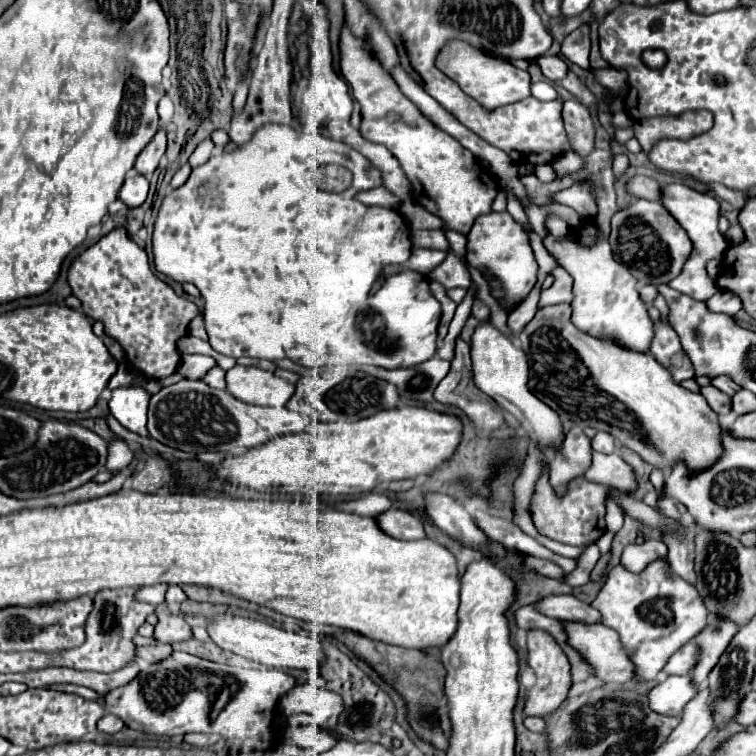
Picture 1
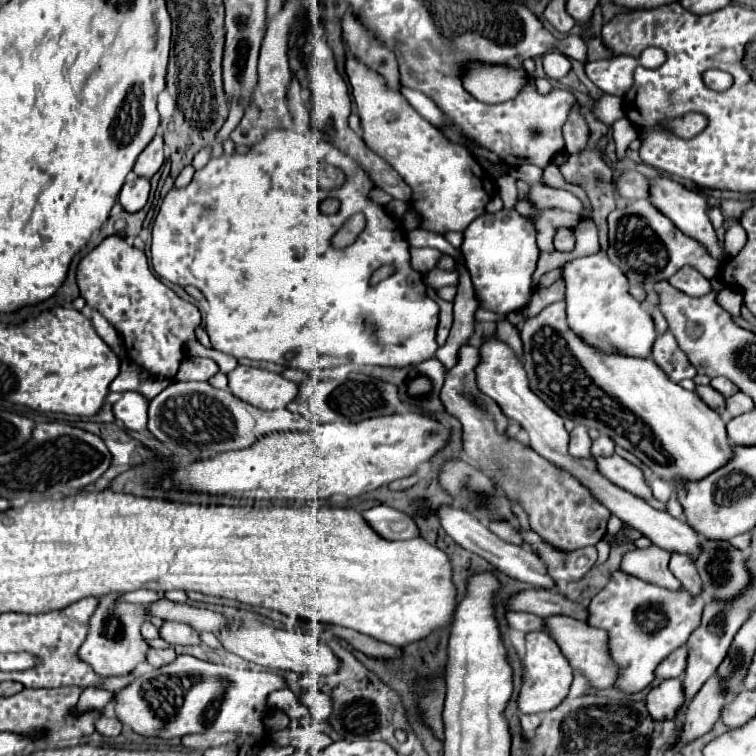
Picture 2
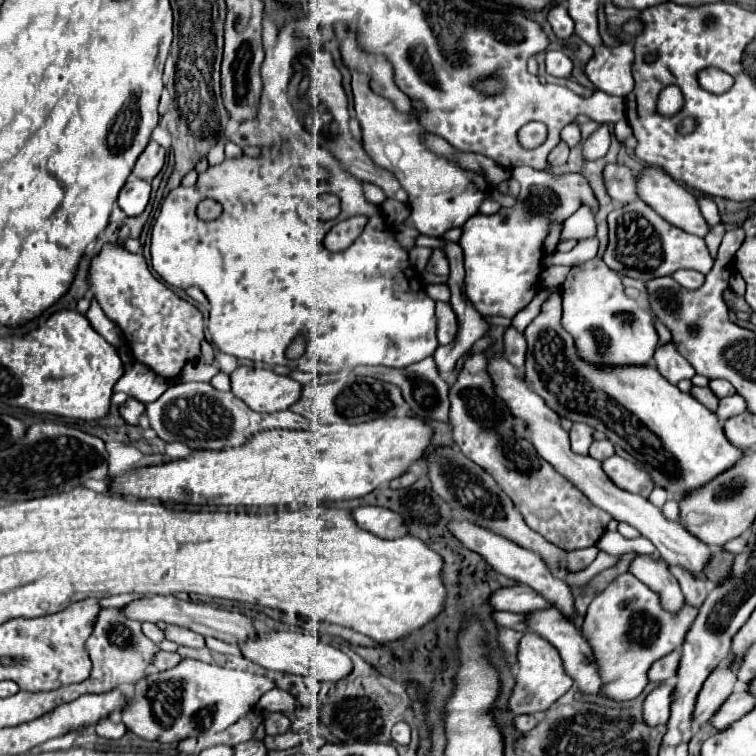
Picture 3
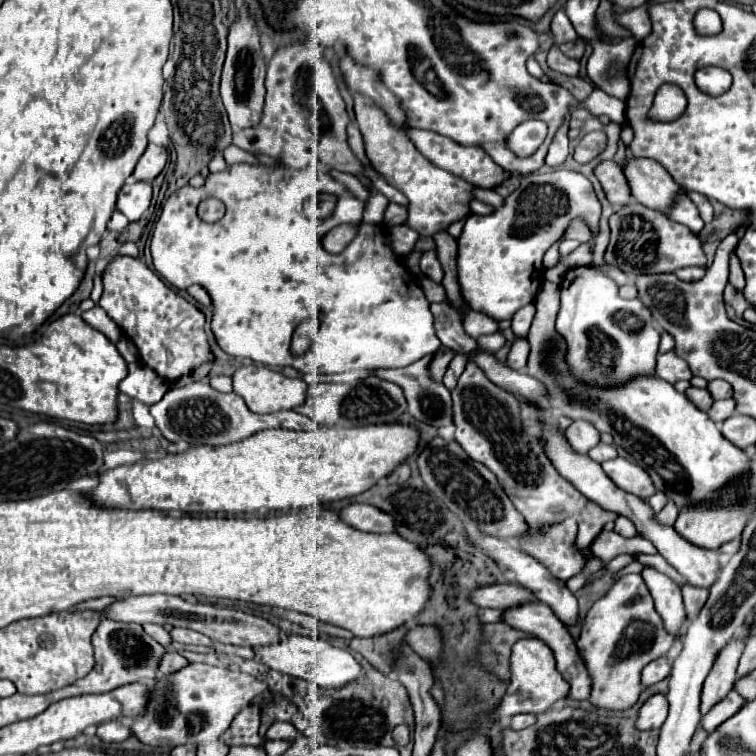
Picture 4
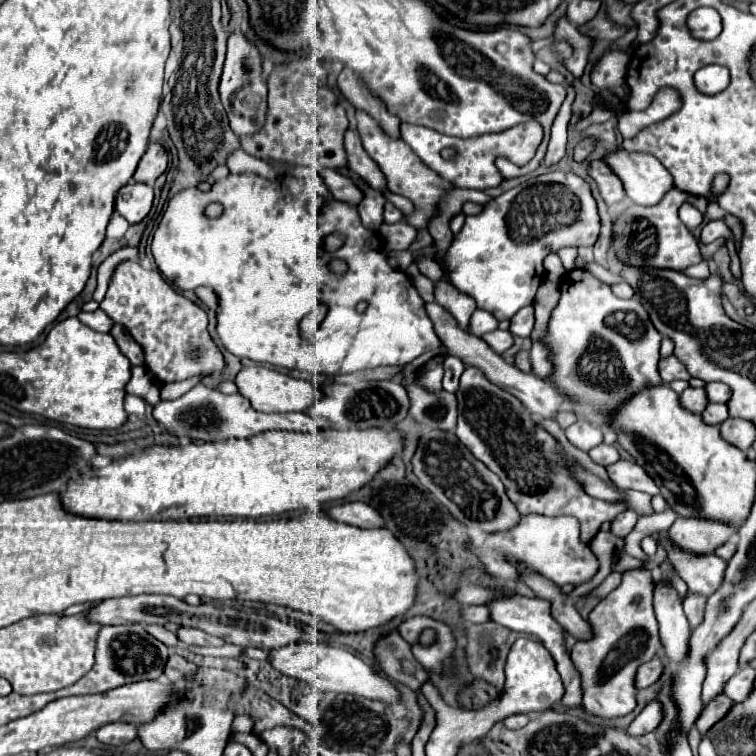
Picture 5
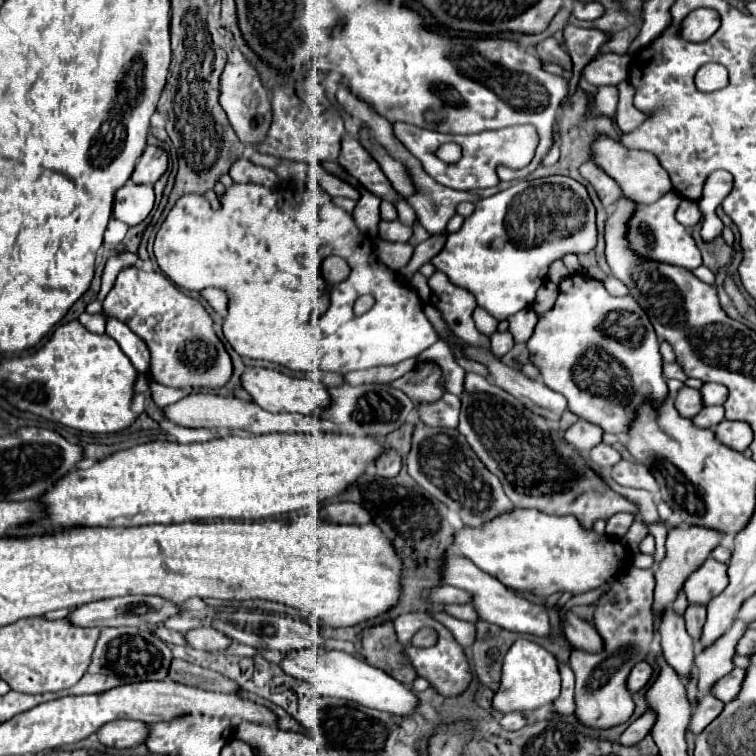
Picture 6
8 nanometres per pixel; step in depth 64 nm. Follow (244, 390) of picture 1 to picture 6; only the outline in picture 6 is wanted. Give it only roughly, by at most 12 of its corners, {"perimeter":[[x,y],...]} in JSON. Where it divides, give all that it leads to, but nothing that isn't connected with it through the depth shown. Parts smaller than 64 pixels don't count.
{"perimeter":[[252,368],[242,386],[268,412],[316,414],[332,402],[310,378]]}

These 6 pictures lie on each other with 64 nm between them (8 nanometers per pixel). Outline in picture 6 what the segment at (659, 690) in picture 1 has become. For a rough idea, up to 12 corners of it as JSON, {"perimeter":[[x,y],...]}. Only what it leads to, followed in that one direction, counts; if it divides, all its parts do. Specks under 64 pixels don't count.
{"perimeter":[[648,710],[622,732],[622,746],[636,744],[650,732],[654,712]]}

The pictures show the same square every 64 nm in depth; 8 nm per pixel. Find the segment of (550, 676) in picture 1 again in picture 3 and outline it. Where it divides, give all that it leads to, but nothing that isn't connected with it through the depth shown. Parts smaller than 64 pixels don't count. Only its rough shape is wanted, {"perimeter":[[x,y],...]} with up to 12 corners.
{"perimeter":[[526,632],[508,700],[512,714],[548,710],[572,688],[550,642]]}

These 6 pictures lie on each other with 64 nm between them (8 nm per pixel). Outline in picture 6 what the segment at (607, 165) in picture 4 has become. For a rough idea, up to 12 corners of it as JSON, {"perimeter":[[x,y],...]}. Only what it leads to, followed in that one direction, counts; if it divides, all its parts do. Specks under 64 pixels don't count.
{"perimeter":[[594,162],[580,166],[580,176],[594,186],[604,206],[622,196],[610,176]]}

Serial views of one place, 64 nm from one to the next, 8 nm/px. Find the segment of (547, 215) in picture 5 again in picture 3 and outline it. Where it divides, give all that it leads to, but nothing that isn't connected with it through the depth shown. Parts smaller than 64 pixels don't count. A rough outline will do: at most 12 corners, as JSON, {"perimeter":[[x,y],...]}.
{"perimeter":[[520,166],[518,204],[462,226],[466,296],[512,318],[544,238],[598,200],[580,174]]}

